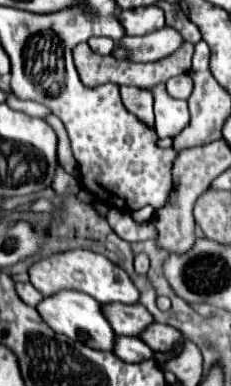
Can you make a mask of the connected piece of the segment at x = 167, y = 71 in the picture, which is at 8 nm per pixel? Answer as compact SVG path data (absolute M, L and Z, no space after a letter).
M185 42L177 52L173 52L171 56L163 58L163 60L157 60L157 62L151 62L151 64L137 64L137 62L127 62L129 60L129 50L127 48L121 48L117 46L113 56L99 56L95 54L89 44L77 44L73 48L73 60L75 60L75 66L77 66L77 72L81 76L81 82L89 88L95 88L95 86L101 86L101 84L107 84L107 82L113 82L117 86L125 84L125 86L135 86L135 88L143 88L143 90L151 90L155 88L157 84L161 82L167 82L169 78L177 76L177 74L185 74L191 70L191 56L193 56L193 44Z

